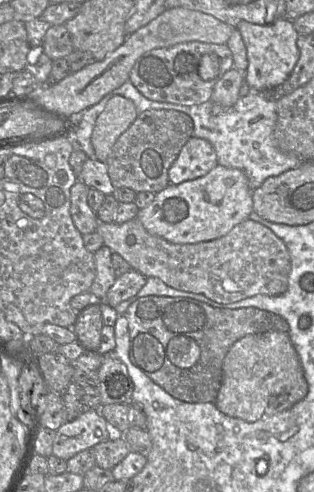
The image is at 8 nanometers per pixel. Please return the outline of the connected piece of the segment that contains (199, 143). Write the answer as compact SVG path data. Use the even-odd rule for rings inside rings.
M191 137L181 149L169 169L170 184L178 185L206 175L218 165L212 144L202 138Z

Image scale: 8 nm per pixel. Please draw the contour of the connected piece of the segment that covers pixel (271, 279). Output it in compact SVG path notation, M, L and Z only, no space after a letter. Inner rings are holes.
M138 218L122 224L99 223L96 232L102 237L105 246L121 255L132 269L146 278L157 277L175 289L201 293L219 303L237 302L257 294L279 296L288 289L291 258L287 246L272 230L249 218L220 238L198 243L176 244L152 235Z

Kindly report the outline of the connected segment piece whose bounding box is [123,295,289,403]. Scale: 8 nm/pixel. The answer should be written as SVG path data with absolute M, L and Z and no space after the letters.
M147 295L134 301L123 315L128 322L130 361L172 397L190 403L215 403L223 379L224 357L237 340L269 331L289 332L288 322L273 312L256 307L213 307L186 297Z

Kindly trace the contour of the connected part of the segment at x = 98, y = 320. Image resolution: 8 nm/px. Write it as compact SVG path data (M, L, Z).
M91 306L79 315L73 339L84 350L97 351L102 327L101 307Z

